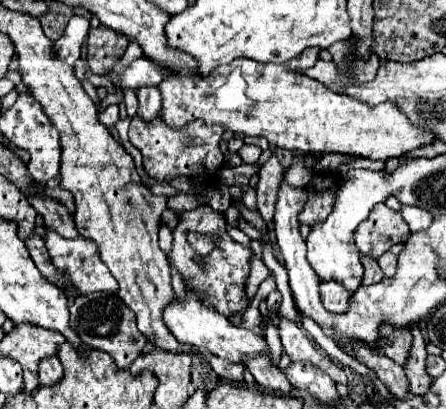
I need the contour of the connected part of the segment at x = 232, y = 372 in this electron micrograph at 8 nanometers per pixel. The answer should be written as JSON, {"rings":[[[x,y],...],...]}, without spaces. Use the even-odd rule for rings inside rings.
{"rings":[[[211,357],[209,365],[213,367],[213,371],[219,377],[223,377],[227,381],[233,381],[233,383],[243,383],[243,371],[245,369],[241,369],[241,365],[231,365],[229,361],[221,361],[217,357]]]}

